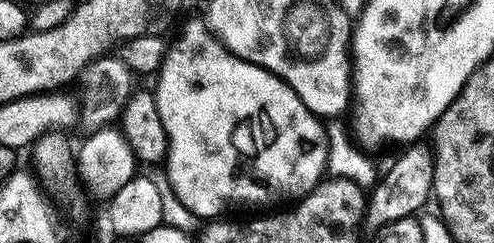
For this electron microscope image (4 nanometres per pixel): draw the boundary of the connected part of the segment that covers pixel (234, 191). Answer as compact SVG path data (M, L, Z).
M191 19L184 25L183 32L175 39L175 44L166 48L155 81L153 90L157 101L157 113L161 117L161 125L165 125L167 134L165 170L171 186L170 194L200 220L211 221L222 216L219 214L226 209L227 203L279 203L287 198L298 201L324 178L327 171L327 128L324 120L305 106L301 97L297 97L297 93L284 79L278 79L272 71L266 71L265 68L234 55L206 22L203 24L199 19Z

